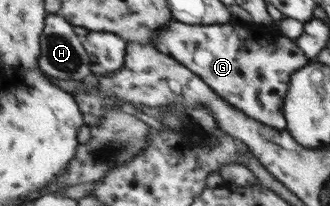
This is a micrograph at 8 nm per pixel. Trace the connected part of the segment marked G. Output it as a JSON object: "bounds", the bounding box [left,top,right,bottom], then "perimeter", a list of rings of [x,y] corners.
{"bounds":[157,20,310,131],"perimeter":[[[172,20],[172,23],[168,24],[168,27],[164,28],[163,31],[157,31],[157,47],[185,65],[191,72],[199,75],[221,99],[228,101],[233,107],[244,112],[246,116],[252,117],[271,128],[285,131],[286,119],[283,115],[283,100],[289,88],[289,79],[294,72],[307,65],[310,60],[304,56],[303,50],[299,48],[295,39],[283,36],[275,24],[266,26],[265,32],[267,33],[265,46],[259,44],[259,48],[255,48],[253,40],[251,40],[251,48],[245,50],[243,48],[243,36],[235,34],[235,26],[232,23],[189,25]]]}

